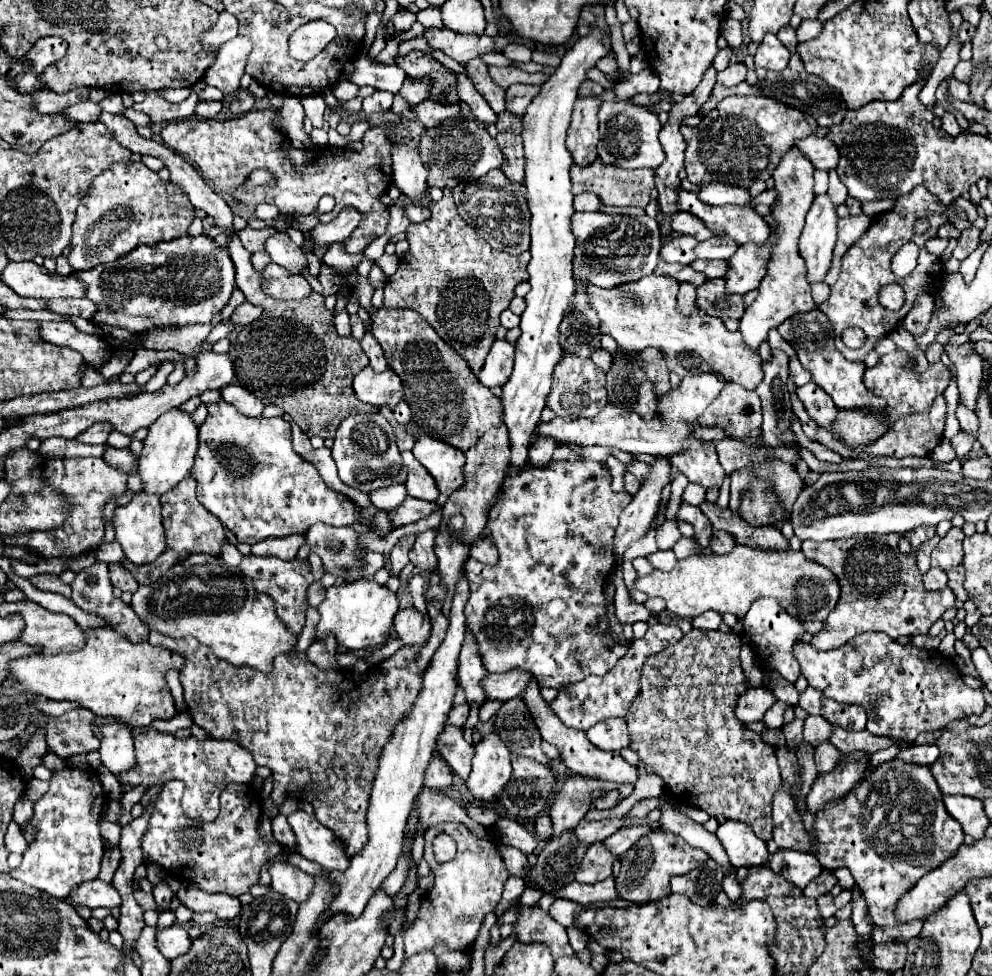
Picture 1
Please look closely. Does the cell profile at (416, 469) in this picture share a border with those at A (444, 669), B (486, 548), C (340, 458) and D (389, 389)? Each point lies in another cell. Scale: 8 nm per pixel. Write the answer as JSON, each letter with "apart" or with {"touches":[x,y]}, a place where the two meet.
{"A":"apart","B":"apart","C":{"touches":[406,467]},"D":"apart"}

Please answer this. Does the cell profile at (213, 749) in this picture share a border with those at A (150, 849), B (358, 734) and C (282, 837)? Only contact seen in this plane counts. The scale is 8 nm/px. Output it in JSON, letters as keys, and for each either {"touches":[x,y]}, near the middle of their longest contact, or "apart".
{"A":{"touches":[219,799]},"B":{"touches":[239,744]},"C":"apart"}

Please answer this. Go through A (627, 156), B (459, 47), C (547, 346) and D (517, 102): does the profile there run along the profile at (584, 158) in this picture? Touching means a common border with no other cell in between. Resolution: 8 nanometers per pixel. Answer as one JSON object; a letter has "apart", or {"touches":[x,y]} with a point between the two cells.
{"A":{"touches":[598,130]},"B":"apart","C":{"touches":[567,131]},"D":"apart"}

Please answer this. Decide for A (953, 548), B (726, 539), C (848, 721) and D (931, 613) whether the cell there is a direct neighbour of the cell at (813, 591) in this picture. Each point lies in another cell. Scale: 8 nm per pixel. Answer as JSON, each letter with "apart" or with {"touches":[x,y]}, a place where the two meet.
{"A":"apart","B":{"touches":[724,553]},"C":"apart","D":{"touches":[834,577]}}

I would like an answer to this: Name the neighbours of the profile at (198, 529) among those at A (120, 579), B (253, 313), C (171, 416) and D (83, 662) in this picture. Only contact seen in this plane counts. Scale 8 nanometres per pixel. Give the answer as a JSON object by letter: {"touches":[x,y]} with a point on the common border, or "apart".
{"A":{"touches":[131,573]},"B":"apart","C":{"touches":[175,485]},"D":"apart"}

